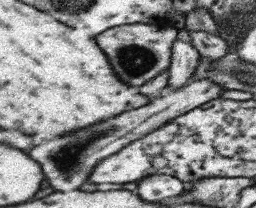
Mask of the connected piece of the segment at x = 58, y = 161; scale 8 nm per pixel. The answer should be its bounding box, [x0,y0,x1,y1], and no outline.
[29,78,226,192]

